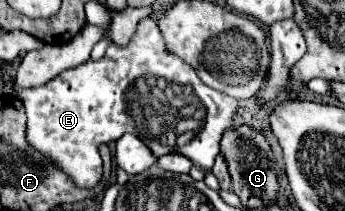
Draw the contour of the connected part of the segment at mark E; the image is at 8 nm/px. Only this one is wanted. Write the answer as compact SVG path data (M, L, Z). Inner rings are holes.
M152 18L140 20L138 32L126 48L110 44L102 60L88 60L76 68L64 70L44 86L20 90L18 98L28 114L28 146L40 152L52 166L68 174L78 188L93 188L101 180L103 169L98 148L102 142L116 142L124 136L124 132L138 136L156 158L166 154L182 154L190 158L194 166L208 172L220 152L220 138L232 124L232 116L236 112L234 98L202 84L192 66L168 52L164 38L160 36L160 28Z

